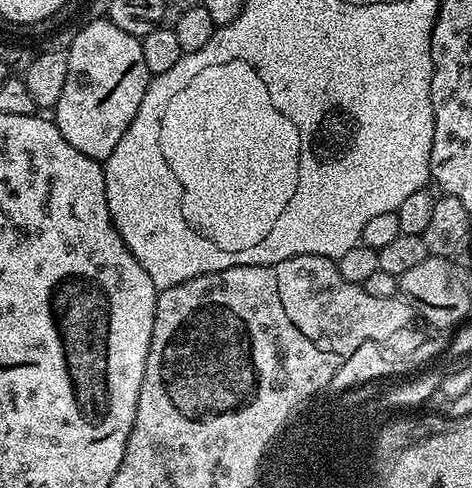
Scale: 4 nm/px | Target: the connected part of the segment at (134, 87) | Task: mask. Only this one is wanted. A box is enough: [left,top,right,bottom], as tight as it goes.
[54,17,150,160]

